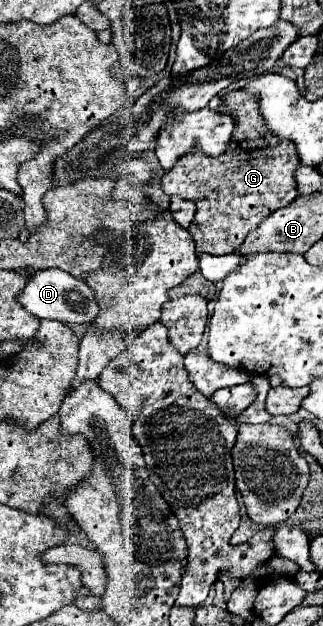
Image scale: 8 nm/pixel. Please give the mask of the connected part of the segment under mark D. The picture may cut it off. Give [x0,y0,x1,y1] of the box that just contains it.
[18,268,100,324]

